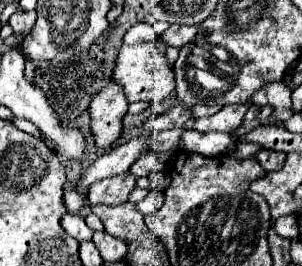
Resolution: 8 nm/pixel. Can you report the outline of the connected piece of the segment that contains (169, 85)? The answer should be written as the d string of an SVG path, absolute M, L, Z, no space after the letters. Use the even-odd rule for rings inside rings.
M124 44L116 58L112 80L122 86L128 102L162 102L176 88L174 70L168 66L166 54L158 52L154 44Z

